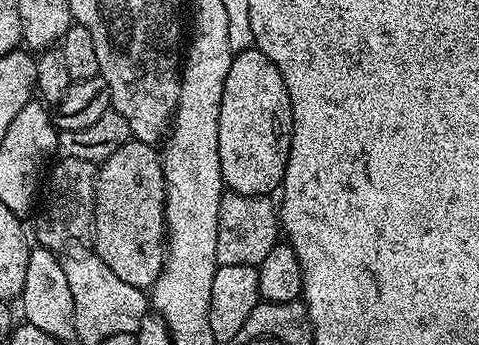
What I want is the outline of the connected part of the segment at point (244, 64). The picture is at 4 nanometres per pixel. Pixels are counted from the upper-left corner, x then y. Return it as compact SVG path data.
M255 49L233 54L230 73L226 73L226 89L222 89L222 109L218 113L218 157L222 165L222 177L227 190L243 195L271 196L272 190L284 182L286 161L292 144L292 106L282 73L266 57Z

